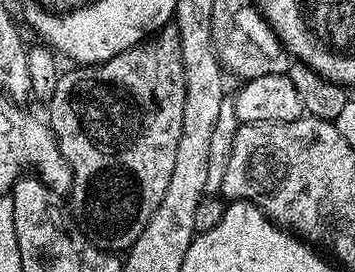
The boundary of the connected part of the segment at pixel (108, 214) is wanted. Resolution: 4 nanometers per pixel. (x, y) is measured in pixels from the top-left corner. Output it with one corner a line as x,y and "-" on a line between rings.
169,23
163,29
157,29
151,35
145,36
134,47
114,55
114,59
106,59
97,65
81,65
72,70
61,72
58,83
54,87
54,95
47,98
48,114
46,120
52,127
52,134
56,136
58,147
70,163
72,172
72,191
70,194
70,208
73,217
99,249
109,251
127,251
129,247
146,231
146,223
150,223
150,215
158,211
158,203
162,203
162,195
166,195
166,186
170,184
170,175
174,172
174,159
178,156
178,139
182,139
182,109
186,103
186,71
182,63
182,43
180,42
180,28

